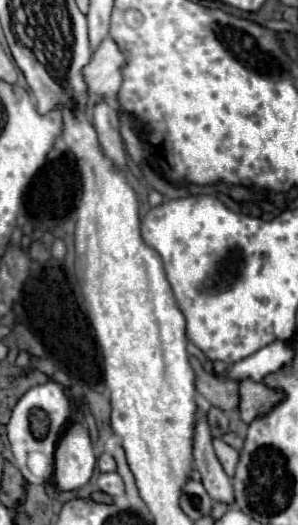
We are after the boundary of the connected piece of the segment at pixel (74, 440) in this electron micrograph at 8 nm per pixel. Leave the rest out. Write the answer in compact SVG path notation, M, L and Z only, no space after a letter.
M72 422L68 426L62 440L58 442L54 458L54 480L58 490L66 492L82 488L90 480L96 466L96 456L90 444L90 436L80 422Z

